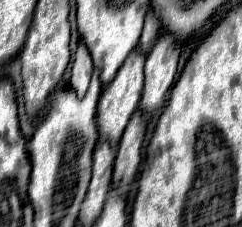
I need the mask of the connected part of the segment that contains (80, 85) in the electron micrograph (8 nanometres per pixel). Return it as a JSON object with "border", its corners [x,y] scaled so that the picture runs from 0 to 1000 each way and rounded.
{"border":[[[331,181],[322,216],[306,233],[298,339],[289,339],[289,374],[322,410],[322,427],[347,427],[364,366],[372,366],[372,330],[380,330],[380,251],[372,251],[355,198]]]}

